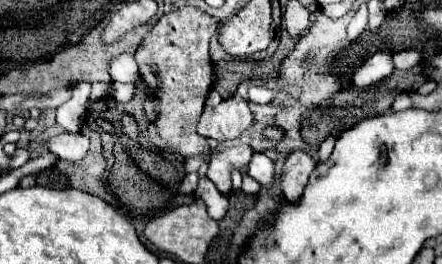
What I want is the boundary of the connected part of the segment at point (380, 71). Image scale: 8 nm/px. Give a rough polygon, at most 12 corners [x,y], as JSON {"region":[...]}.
{"region":[[379,51],[355,73],[357,87],[369,87],[393,73],[391,53]]}

